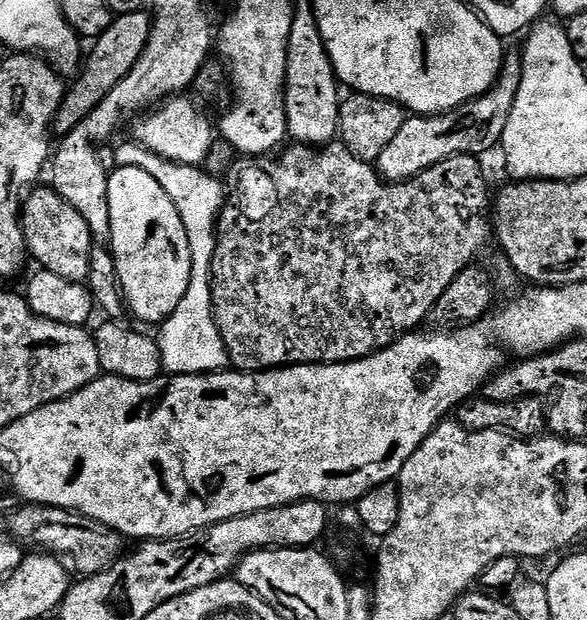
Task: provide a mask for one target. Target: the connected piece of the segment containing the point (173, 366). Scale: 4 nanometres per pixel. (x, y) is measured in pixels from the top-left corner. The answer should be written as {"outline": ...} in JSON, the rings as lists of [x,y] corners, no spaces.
{"outline":[[[128,139],[124,145],[116,144],[114,151],[118,168],[138,167],[141,171],[153,175],[153,179],[157,179],[157,183],[161,183],[161,191],[165,191],[165,195],[169,195],[169,199],[173,199],[173,203],[177,207],[177,215],[181,215],[181,223],[185,223],[185,235],[189,235],[189,251],[191,252],[189,291],[185,291],[185,299],[181,299],[181,303],[177,303],[177,311],[173,311],[173,315],[169,315],[166,321],[162,322],[161,328],[158,330],[160,333],[157,333],[164,370],[171,375],[217,373],[226,370],[229,365],[227,348],[217,331],[215,312],[211,306],[211,260],[217,247],[215,234],[219,228],[219,215],[222,213],[225,204],[225,193],[223,197],[222,185],[224,182],[220,178],[212,176],[206,168],[198,165],[182,165],[176,161],[159,157],[156,153],[150,153],[148,149],[144,149],[142,145],[131,139]]]}

